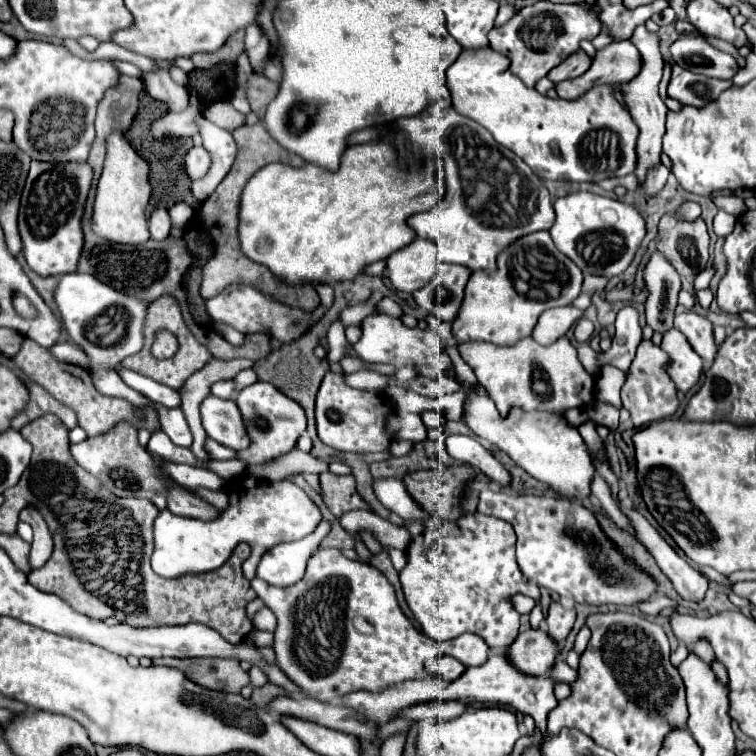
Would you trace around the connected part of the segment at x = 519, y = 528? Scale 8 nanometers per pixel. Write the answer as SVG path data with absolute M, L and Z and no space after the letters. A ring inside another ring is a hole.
M481 491L479 493L479 513L491 515L497 519L503 519L513 525L517 535L517 565L521 573L535 581L539 587L551 589L559 593L561 597L569 597L575 603L587 603L587 605L603 605L603 603L615 603L615 605L637 605L639 601L649 599L655 593L653 579L639 571L633 563L629 563L615 545L605 537L601 531L597 517L579 505L577 501L567 501L559 497L547 497L547 495L507 495L503 491Z

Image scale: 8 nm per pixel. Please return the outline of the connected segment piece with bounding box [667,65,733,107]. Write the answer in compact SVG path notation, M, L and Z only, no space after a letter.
M673 65L671 81L667 85L667 95L671 99L677 99L681 105L703 107L703 105L715 101L731 85L733 85L731 81L709 79L703 75L689 73L687 69L683 69L679 65Z

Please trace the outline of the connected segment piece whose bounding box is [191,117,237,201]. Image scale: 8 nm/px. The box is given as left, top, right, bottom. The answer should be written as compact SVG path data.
M199 117L197 123L201 127L203 147L211 155L211 169L203 179L193 181L191 191L197 201L205 201L217 189L217 185L223 181L229 169L233 167L233 161L237 157L237 145L235 145L233 135L227 129L213 125L205 117Z

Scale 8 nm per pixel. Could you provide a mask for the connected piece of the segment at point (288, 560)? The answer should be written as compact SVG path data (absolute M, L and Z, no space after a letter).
M323 519L321 525L309 537L273 547L261 557L257 567L257 577L275 587L289 587L297 583L305 573L307 559L313 555L313 551L319 547L319 543L327 533L329 533L329 523Z

